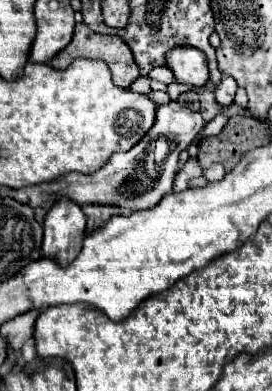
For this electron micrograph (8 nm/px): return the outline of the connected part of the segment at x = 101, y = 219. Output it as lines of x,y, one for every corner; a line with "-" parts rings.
81,206
83,214
87,216
87,232
91,234
93,230
99,230
105,226
105,222
113,214
121,214
121,210
113,210
113,206

